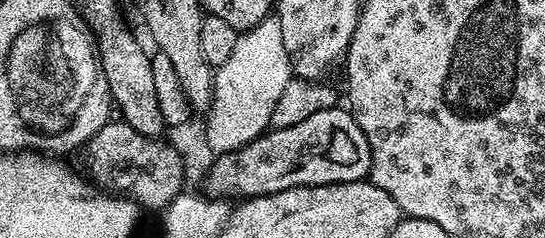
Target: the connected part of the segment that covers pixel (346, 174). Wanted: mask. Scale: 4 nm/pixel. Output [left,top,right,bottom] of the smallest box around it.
[206,107,371,199]

